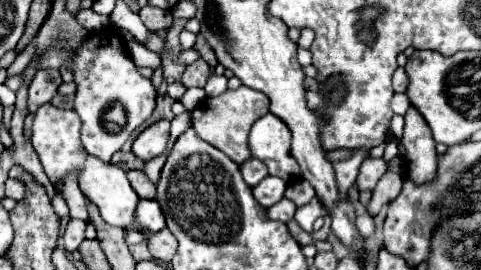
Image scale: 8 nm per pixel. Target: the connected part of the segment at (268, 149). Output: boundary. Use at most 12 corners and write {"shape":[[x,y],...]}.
{"shape":[[272,113],[252,125],[252,157],[288,185],[300,181],[292,135]]}

